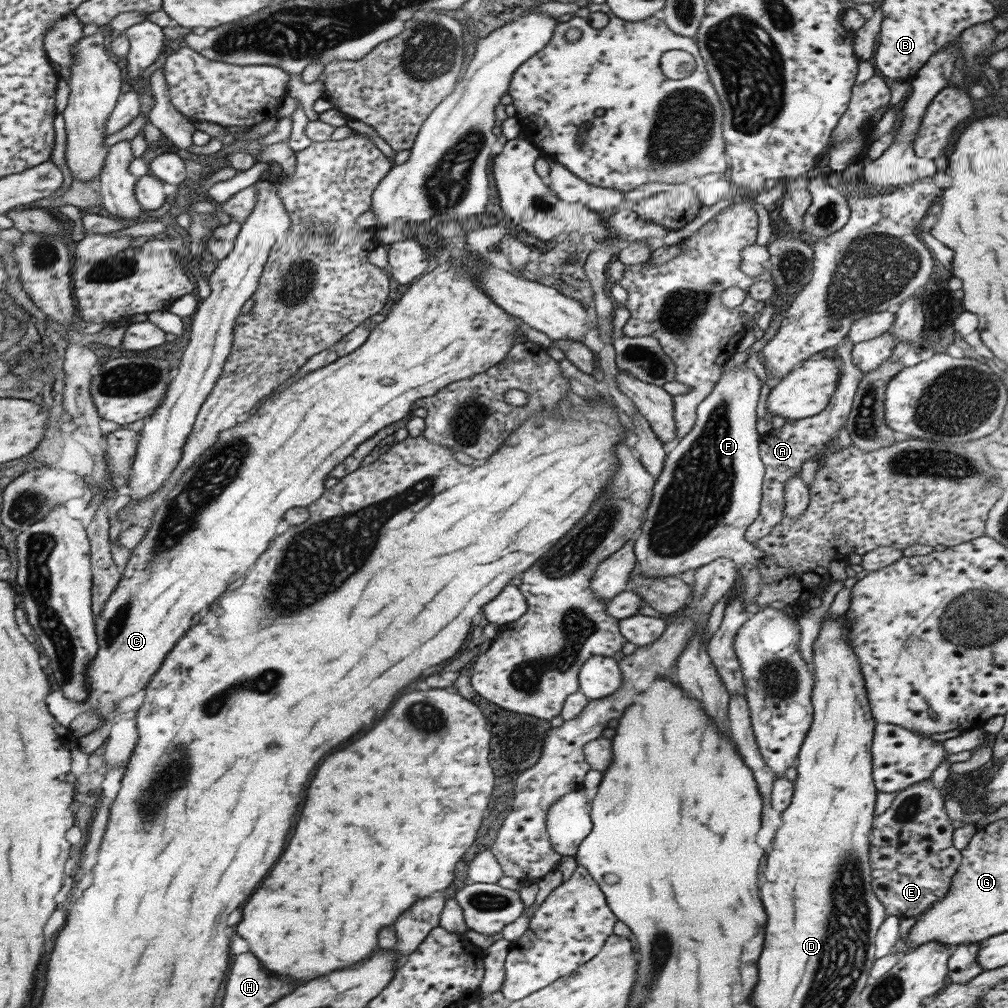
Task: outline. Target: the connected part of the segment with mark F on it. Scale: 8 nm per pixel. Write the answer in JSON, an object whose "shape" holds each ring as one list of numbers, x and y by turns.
{"shape":[[738,364,734,366,731,370,723,372,722,375,717,380,717,383,713,385,711,393,701,401,696,408,695,422,691,427,691,430,682,436,677,442,677,445,665,455,663,466,661,472,654,479,652,486,651,500,649,501,649,506,645,511,641,527,637,531,634,541,634,559,635,563,639,565,639,572,644,577,664,577,664,576,677,576,685,570,696,569,716,558,728,558,732,560,737,567,742,566,742,564,755,564,761,558,760,550,755,546,755,544,748,543,744,539,746,529,749,527,754,519,757,518,758,510,760,507,760,500,763,491,762,480,764,477,764,466,761,462,759,456,758,444,760,443,760,434,755,431,755,422,757,414,755,413,755,408,757,408,757,400,759,398,760,388,762,387,761,381,755,377,755,373,745,365]]}

